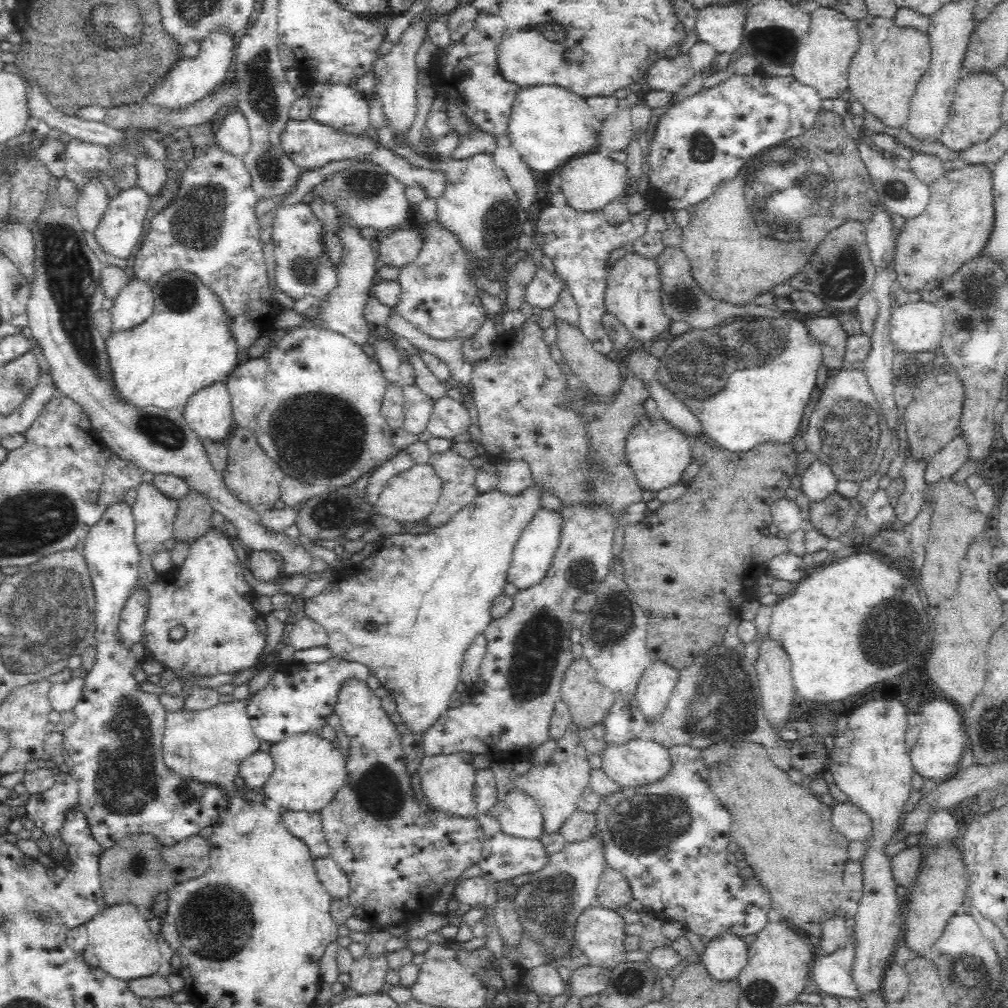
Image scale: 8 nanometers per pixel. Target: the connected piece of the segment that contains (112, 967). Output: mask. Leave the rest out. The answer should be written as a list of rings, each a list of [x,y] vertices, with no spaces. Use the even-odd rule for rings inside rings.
[[[119,903],[108,906],[86,924],[89,936],[89,947],[99,960],[99,967],[108,975],[128,982],[158,973],[164,959],[158,948],[160,941],[144,912],[132,903]]]

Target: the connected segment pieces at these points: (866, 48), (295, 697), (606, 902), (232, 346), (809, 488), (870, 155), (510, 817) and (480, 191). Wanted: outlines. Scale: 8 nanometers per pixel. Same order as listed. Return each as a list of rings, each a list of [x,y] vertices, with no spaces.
[[[870,14],[855,23],[859,44],[849,64],[848,90],[856,101],[864,105],[868,118],[877,117],[886,126],[901,128],[907,123],[910,102],[918,82],[930,66],[928,33],[900,27],[893,19]]]
[[[333,656],[321,663],[282,665],[270,678],[267,688],[247,698],[251,725],[255,735],[264,742],[276,744],[294,734],[321,729],[335,712],[342,682],[348,676],[366,680],[370,669],[360,662],[352,662]]]
[[[612,870],[603,871],[597,888],[596,905],[602,909],[622,912],[632,898],[630,885],[622,875]]]
[[[174,270],[152,286],[154,312],[142,324],[117,335],[106,336],[117,391],[137,406],[176,409],[201,388],[225,381],[238,366],[233,316],[221,297],[194,273]]]
[[[816,459],[801,474],[800,490],[810,498],[811,503],[820,503],[837,489],[837,481],[830,467]]]
[[[867,138],[856,140],[856,142],[860,150],[860,157],[871,176],[873,188],[877,192],[879,200],[886,205],[886,209],[904,219],[912,219],[922,214],[930,200],[929,185],[924,184],[911,170],[898,168],[890,161],[889,155],[876,149]]]
[[[508,791],[503,801],[503,809],[497,816],[501,833],[510,838],[538,840],[545,834],[544,817],[536,801],[522,791]]]
[[[474,154],[466,160],[448,159],[438,161],[438,171],[444,174],[446,186],[435,199],[438,207],[438,221],[442,226],[456,232],[458,240],[473,253],[478,261],[491,260],[496,265],[490,267],[492,279],[500,281],[505,267],[497,265],[505,260],[503,255],[518,248],[518,238],[528,220],[528,212],[520,208],[520,199],[509,183],[505,172],[495,165],[490,154]]]

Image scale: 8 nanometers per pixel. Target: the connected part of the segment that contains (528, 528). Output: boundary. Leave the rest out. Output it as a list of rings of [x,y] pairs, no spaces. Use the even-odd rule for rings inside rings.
[[[538,508],[521,532],[520,538],[515,544],[510,570],[508,570],[507,582],[514,585],[519,590],[531,588],[534,584],[542,581],[560,546],[560,535],[562,534],[563,516],[561,511]]]

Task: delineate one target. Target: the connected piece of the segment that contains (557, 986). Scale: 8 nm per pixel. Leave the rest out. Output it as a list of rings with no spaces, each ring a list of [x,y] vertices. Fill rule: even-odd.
[[[544,962],[524,972],[522,984],[532,992],[540,992],[554,998],[568,988],[568,984],[560,977],[557,969],[556,965]]]

